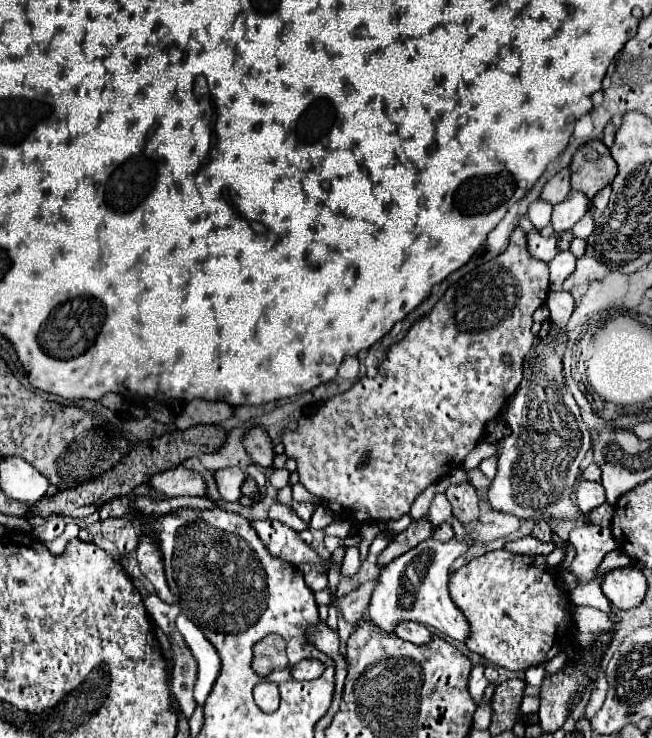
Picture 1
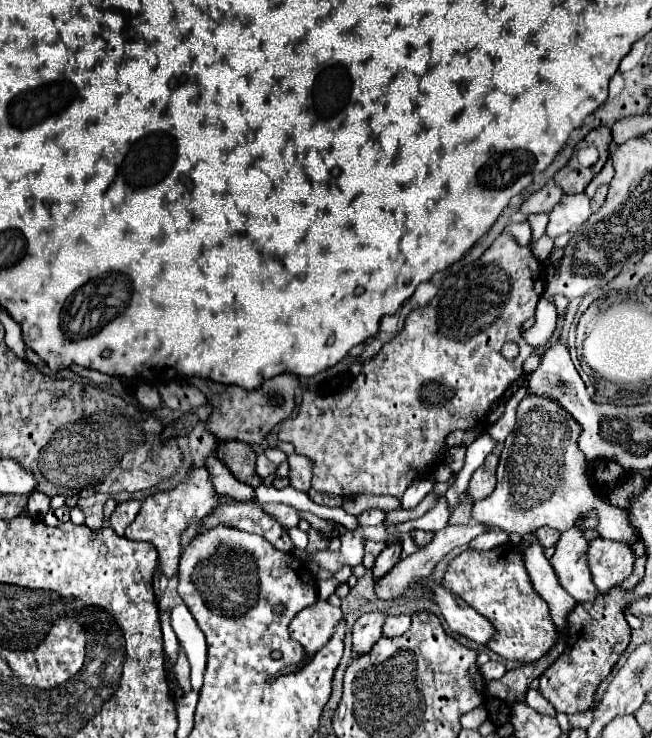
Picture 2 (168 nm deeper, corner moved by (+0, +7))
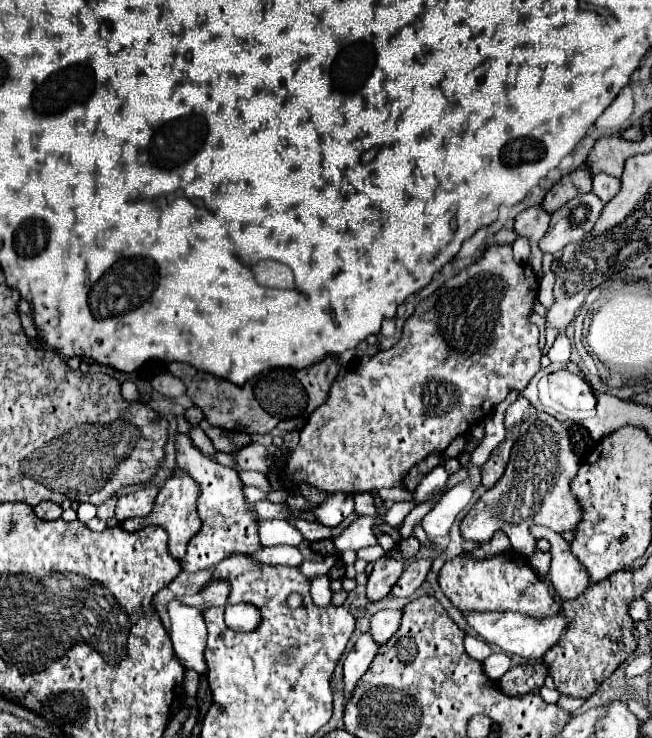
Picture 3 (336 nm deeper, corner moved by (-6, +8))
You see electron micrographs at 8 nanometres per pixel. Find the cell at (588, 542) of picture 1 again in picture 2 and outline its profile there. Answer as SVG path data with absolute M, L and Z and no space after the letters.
M570 529L560 535L550 565L560 579L560 585L578 601L594 601L600 593L596 591L590 569L586 565L586 539L578 529Z

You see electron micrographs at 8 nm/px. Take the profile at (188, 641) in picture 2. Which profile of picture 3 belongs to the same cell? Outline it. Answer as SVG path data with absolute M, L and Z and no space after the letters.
M178 600L168 604L170 612L170 639L175 656L184 668L196 670L200 676L206 674L204 648L206 648L206 624L202 612L192 606L184 606Z

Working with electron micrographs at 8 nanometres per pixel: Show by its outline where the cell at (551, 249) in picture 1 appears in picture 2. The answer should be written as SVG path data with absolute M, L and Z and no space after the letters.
M524 221L524 223L510 223L510 225L506 225L506 231L508 231L520 245L528 245L528 243L530 243L530 225L528 225L528 221Z

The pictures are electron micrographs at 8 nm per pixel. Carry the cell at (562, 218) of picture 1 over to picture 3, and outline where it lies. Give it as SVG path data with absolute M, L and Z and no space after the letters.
M592 192L580 194L552 214L548 232L540 240L540 250L558 254L566 244L580 240L600 216L604 204Z

